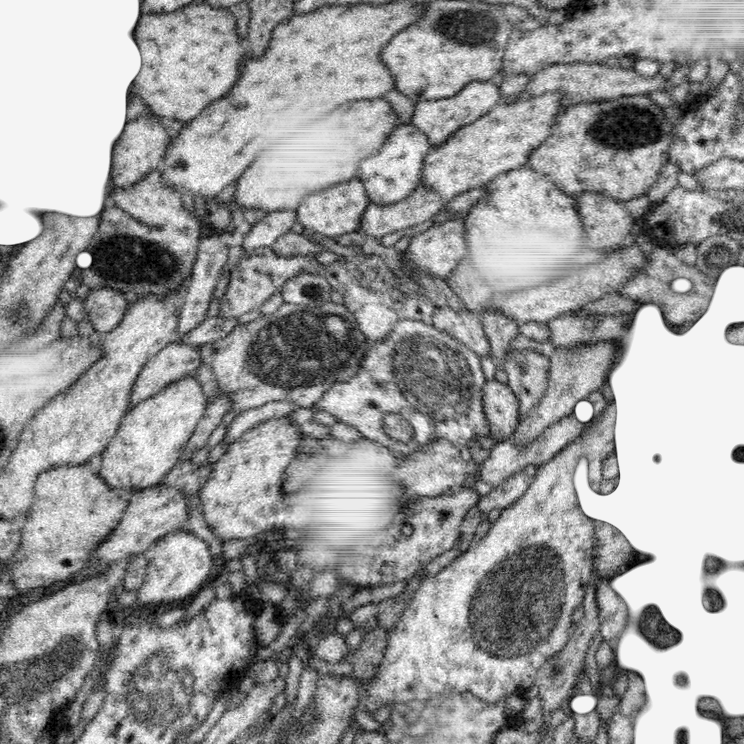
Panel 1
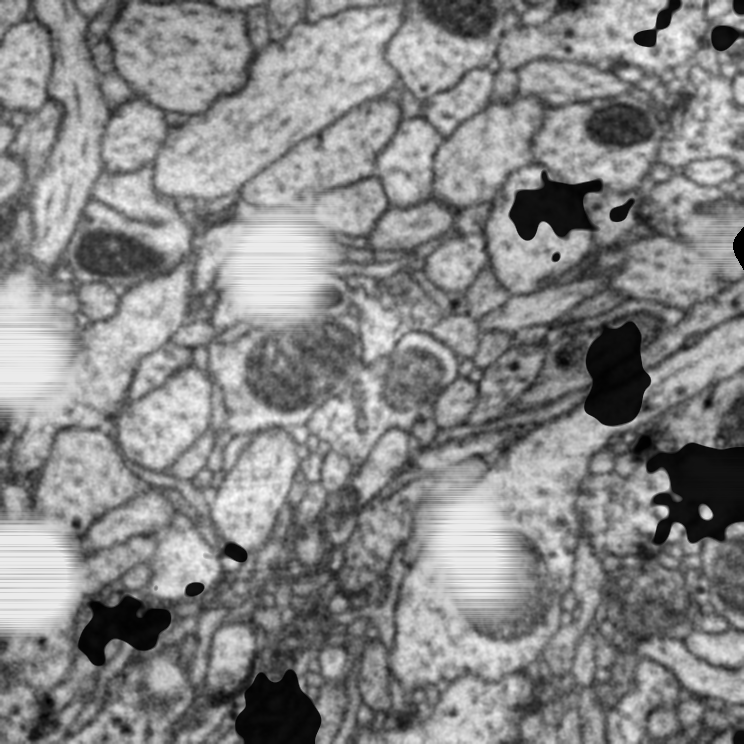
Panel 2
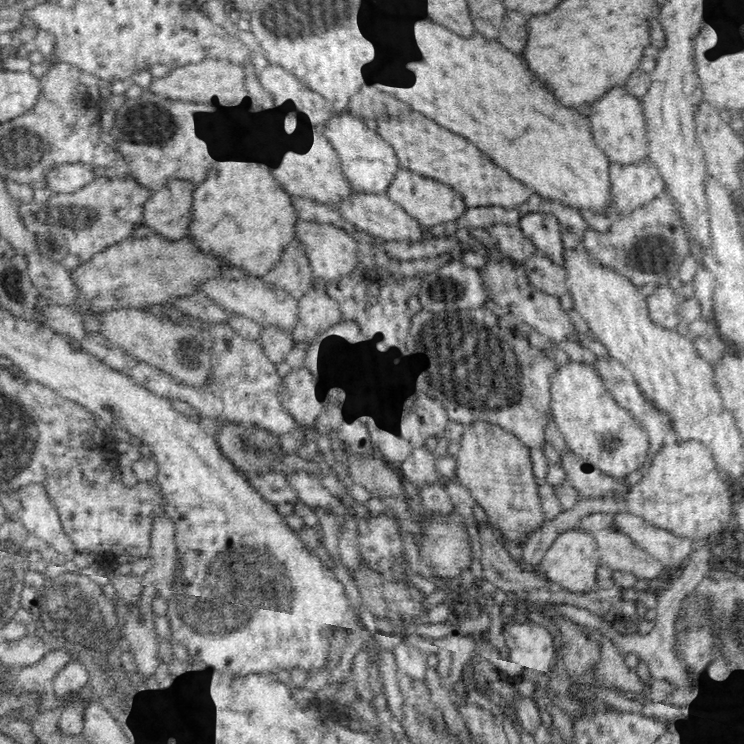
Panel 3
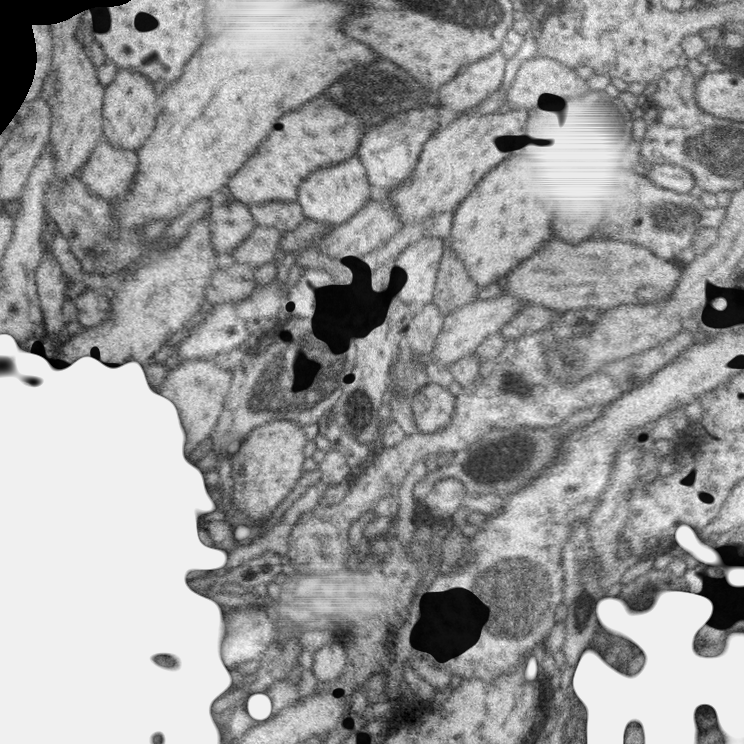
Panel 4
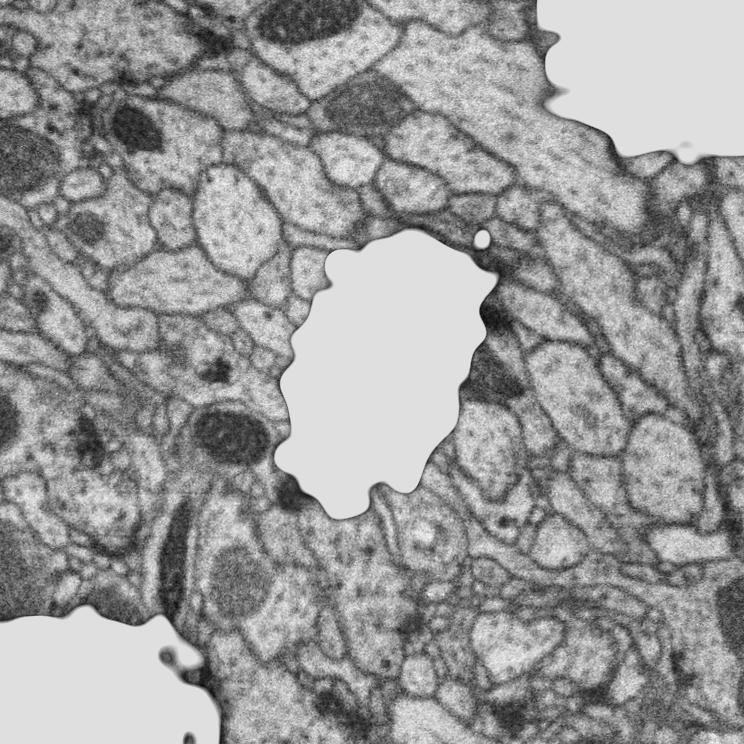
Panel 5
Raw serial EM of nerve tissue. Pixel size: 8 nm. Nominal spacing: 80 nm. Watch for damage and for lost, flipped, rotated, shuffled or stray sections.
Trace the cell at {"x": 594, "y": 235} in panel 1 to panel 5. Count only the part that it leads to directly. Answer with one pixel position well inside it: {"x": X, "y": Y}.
{"x": 171, "y": 215}

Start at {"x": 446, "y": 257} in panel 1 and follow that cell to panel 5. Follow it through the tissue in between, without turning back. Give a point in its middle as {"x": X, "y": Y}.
{"x": 316, "y": 276}

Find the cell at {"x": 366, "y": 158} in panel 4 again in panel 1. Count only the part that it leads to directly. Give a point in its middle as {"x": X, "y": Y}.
{"x": 393, "y": 174}

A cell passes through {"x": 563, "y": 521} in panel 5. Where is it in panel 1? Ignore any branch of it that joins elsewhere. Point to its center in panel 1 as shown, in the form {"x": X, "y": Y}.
{"x": 177, "y": 566}

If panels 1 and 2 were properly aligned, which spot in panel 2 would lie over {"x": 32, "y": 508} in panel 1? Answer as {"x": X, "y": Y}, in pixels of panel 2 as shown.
{"x": 49, "y": 473}

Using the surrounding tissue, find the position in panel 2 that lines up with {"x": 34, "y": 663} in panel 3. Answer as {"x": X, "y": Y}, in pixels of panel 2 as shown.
{"x": 690, "y": 655}

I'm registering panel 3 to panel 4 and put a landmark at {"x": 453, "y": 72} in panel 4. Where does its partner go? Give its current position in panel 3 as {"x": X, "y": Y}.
{"x": 318, "y": 83}

